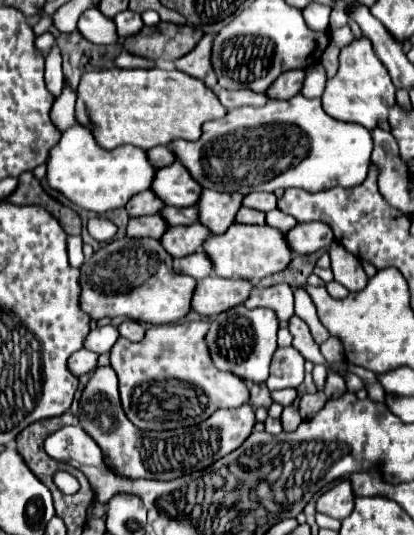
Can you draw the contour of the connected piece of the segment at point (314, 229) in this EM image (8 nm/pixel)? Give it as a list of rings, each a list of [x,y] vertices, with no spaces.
[[[323,222],[299,224],[287,232],[287,242],[295,254],[313,254],[317,250],[327,250],[333,240],[333,230]]]

